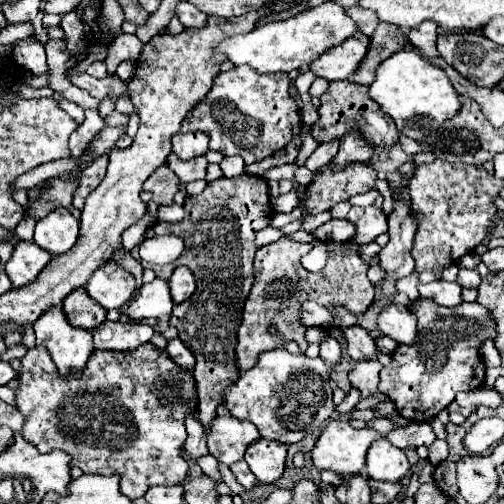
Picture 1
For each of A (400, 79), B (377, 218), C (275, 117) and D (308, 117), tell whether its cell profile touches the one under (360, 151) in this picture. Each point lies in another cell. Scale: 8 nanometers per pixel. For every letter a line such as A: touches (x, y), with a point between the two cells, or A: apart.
A: apart
B: apart
C: apart
D: apart

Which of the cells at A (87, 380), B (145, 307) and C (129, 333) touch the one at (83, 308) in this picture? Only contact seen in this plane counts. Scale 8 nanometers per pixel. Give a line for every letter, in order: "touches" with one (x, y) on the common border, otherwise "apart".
A: apart
B: apart
C: touches (98, 325)

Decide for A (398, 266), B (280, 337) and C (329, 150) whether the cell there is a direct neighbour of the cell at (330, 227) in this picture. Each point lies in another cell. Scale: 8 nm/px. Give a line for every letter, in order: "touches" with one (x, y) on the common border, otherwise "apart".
A: apart
B: touches (338, 242)
C: apart

